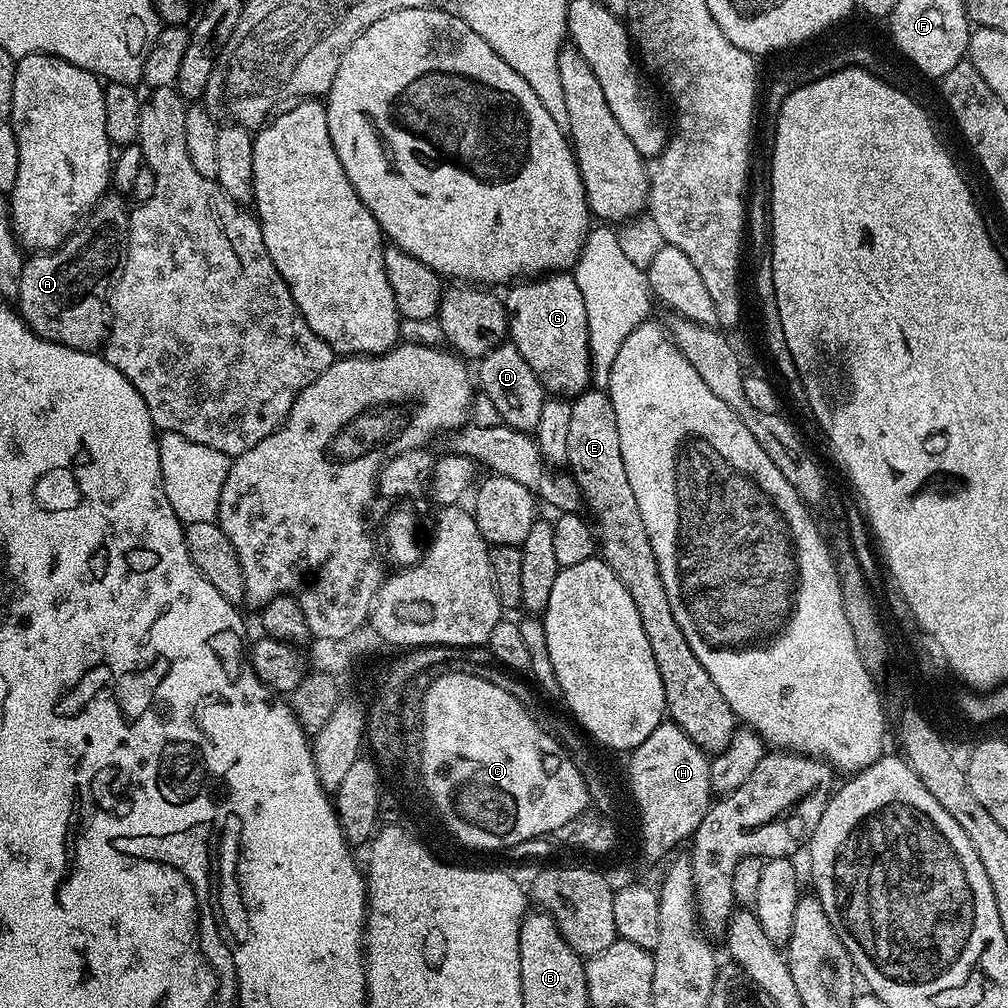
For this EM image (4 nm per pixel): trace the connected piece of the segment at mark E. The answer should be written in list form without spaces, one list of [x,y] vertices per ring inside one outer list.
[[[585,390],[571,401],[571,406],[567,467],[578,482],[583,503],[592,511],[599,555],[618,574],[618,582],[630,590],[630,598],[634,598],[642,630],[646,630],[650,650],[654,650],[654,662],[658,662],[658,674],[662,674],[667,715],[699,748],[709,754],[722,752],[738,731],[738,721],[734,710],[730,710],[730,702],[722,698],[702,662],[694,658],[690,642],[686,642],[678,622],[674,622],[674,614],[670,614],[670,598],[666,598],[666,586],[662,586],[662,574],[658,574],[658,562],[642,523],[642,513],[638,511],[630,478],[626,478],[614,406],[604,390]]]

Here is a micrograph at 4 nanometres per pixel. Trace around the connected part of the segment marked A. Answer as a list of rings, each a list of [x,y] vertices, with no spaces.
[[[105,194],[87,219],[64,239],[61,247],[40,250],[25,259],[15,303],[31,332],[43,340],[70,346],[79,352],[96,352],[107,341],[110,331],[110,297],[124,268],[129,215],[130,204],[123,195]]]

